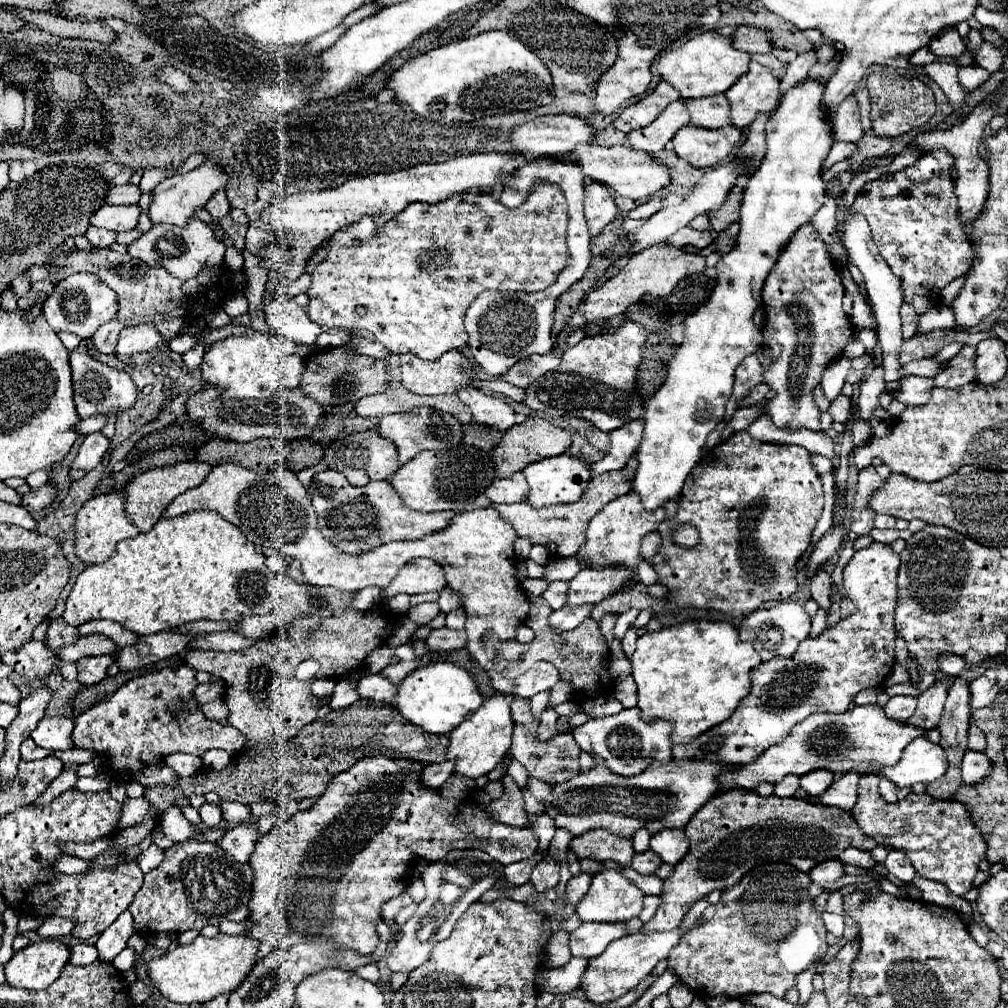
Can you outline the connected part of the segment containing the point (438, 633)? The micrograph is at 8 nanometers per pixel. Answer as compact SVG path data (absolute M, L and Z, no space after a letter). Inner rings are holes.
M449 627L433 629L427 637L427 647L431 651L451 651L451 649L463 649L467 643L467 635L463 629L453 631Z

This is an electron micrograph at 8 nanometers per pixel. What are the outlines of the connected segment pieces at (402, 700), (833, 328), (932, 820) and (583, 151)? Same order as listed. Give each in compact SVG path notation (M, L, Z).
M447 661L427 663L425 667L417 667L415 671L411 671L399 683L395 699L397 699L397 709L409 723L421 727L425 733L435 733L435 735L445 735L453 731L459 723L467 719L469 713L477 711L477 707L481 707L483 703L471 675L463 667L457 667Z
M811 223L801 225L791 235L789 243L785 245L785 251L781 253L773 271L767 275L767 281L763 287L763 309L765 309L765 317L767 317L767 323L761 329L763 345L767 349L771 349L773 357L775 357L771 367L765 369L765 373L763 373L763 383L767 383L777 393L775 399L771 399L771 403L767 407L767 413L771 415L771 419L775 421L777 427L791 427L791 429L805 427L811 431L819 431L819 415L821 413L813 401L811 391L819 385L821 371L827 367L827 363L837 359L841 355L843 347L853 337L851 321L845 315L845 311L841 309L843 295L845 295L845 287L837 273L837 265L835 265L831 253L827 251L821 235L817 233L817 229Z
M861 775L857 803L851 815L861 831L877 845L905 851L915 871L925 879L945 883L959 897L965 897L973 889L973 879L981 859L985 859L987 843L963 803L955 799L933 799L927 793L909 793L899 803L887 803L879 795L879 775Z
M585 145L585 147L577 147L577 151L573 151L571 157L583 165L583 173L587 179L601 181L611 189L615 189L619 195L629 199L643 199L647 195L653 195L655 191L667 187L671 181L671 167L655 161L647 153L631 151L627 147Z

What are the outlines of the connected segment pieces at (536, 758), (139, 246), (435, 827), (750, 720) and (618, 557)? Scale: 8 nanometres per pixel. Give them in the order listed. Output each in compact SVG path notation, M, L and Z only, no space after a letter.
M517 697L513 701L513 721L515 721L515 731L513 731L513 745L511 745L511 753L513 757L525 765L525 769L529 771L531 777L537 777L545 783L557 785L563 781L569 781L573 775L579 773L579 753L581 749L577 747L575 739L571 733L559 733L557 737L553 737L549 743L541 743L537 741L536 731L540 724L540 719L533 717L529 713L529 699L521 699Z
M189 219L185 227L173 227L173 225L153 225L151 231L141 235L137 241L133 241L127 247L129 255L145 261L147 265L159 265L165 267L171 275L179 279L191 279L195 277L203 265L221 265L225 245L215 239L213 231L207 227L207 223L199 219Z
M383 755L365 757L349 771L341 771L333 777L311 809L299 811L291 821L273 827L257 841L253 857L249 859L255 873L249 917L255 925L247 935L259 941L259 959L273 949L289 949L295 943L323 943L325 939L337 943L341 949L371 955L379 945L377 923L381 921L381 907L403 893L403 883L411 875L411 871L404 868L412 865L417 855L443 859L455 849L479 849L501 865L509 865L529 859L537 851L533 827L503 825L493 821L493 817L475 803L449 801L439 789L421 783L421 771L423 765L411 759L389 759Z
M871 543L869 547L857 551L851 561L843 569L843 589L849 601L857 607L855 613L843 617L835 627L827 627L817 637L807 637L799 643L797 651L785 659L771 659L767 663L759 663L751 671L751 691L741 699L739 707L733 715L721 723L705 731L701 737L695 737L691 743L673 745L673 759L709 759L709 761L725 761L725 763L753 763L765 747L773 743L781 743L785 735L789 735L791 727L801 723L813 713L829 711L843 713L849 709L853 697L867 687L873 687L887 677L889 669L895 665L895 625L893 613L897 607L897 573L899 573L901 557L885 543Z
M627 493L621 499L613 499L605 509L601 509L589 523L587 527L587 541L585 545L579 549L579 553L575 557L579 559L587 559L587 567L593 569L605 569L605 567L619 567L625 565L633 571L631 579L619 589L619 591L627 591L631 587L635 587L639 583L637 579L637 561L641 561L641 539L651 533L657 531L659 523L665 519L665 511L657 509L657 511L645 511L641 507L639 495L637 493Z

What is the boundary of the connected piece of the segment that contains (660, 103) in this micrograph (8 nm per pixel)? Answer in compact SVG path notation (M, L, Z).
M661 81L653 93L649 93L645 99L625 107L619 117L615 119L615 129L623 131L623 133L629 133L633 129L639 129L639 127L645 127L649 123L653 123L653 119L657 119L657 115L673 101L679 99L679 93L669 87L669 83Z

